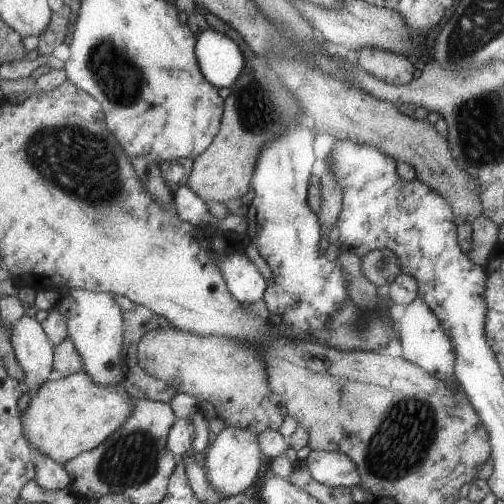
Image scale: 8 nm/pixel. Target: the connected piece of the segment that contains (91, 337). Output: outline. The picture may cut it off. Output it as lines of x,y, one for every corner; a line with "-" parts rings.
71,289
56,302
52,309
57,309
68,324
69,337
73,339
77,350
84,360
83,372
103,386
119,385
123,380
121,360
123,360
124,332
123,310
115,302
115,296
103,291

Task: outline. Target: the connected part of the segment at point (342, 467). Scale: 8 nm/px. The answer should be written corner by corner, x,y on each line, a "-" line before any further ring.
310,450
305,459
309,476
326,487
358,485
358,469
346,455
335,450

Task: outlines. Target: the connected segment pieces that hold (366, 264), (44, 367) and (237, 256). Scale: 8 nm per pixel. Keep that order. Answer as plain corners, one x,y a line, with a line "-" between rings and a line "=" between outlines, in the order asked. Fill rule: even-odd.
373,249
360,258
362,273
376,287
389,284
400,274
398,258
387,249
=
23,315
18,321
18,325
12,332
12,343
21,366
25,369
26,377
23,380
25,385
25,392
30,390
30,396
35,398
38,393
39,387
47,381
49,374
53,372
55,359
54,347
51,339
47,336
47,331
44,329
36,317
29,317
=
244,252
225,255
217,267
226,282
227,290
236,301
249,304
262,298
267,284

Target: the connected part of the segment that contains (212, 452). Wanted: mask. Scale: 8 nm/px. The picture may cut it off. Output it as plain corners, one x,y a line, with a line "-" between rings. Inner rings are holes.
225,427
210,438
205,448
205,480
222,497
234,497
236,494
252,490
259,466
264,461
257,447
256,436
247,429

